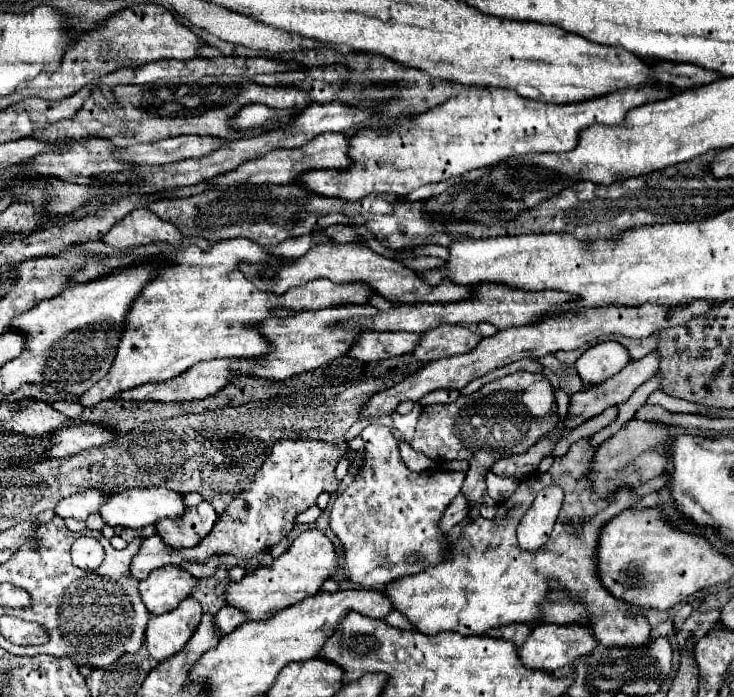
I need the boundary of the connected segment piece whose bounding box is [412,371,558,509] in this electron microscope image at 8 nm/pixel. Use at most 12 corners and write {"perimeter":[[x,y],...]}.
{"perimeter":[[516,371],[422,407],[412,449],[466,459],[472,509],[494,461],[526,453],[558,407]]}

